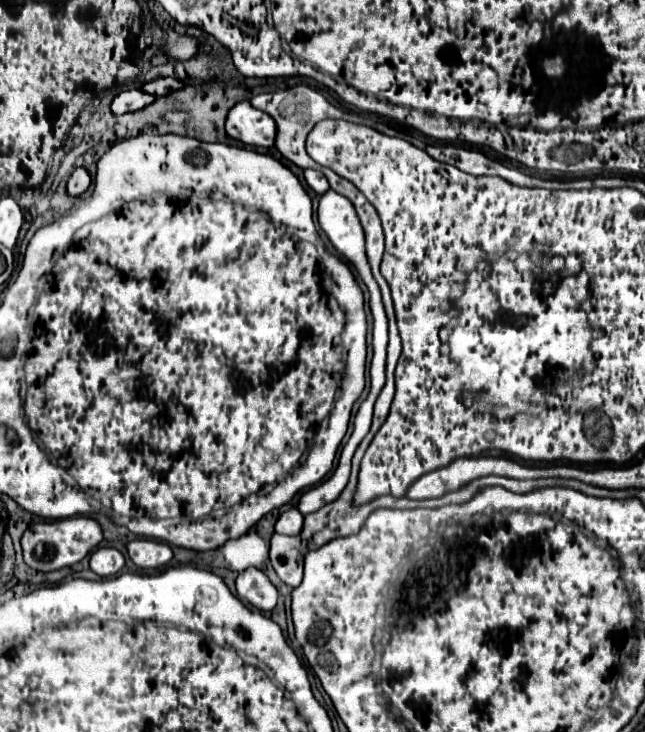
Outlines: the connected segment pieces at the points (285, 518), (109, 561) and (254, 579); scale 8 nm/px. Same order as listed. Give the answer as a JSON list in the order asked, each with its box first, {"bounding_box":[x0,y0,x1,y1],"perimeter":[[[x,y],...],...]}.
[{"bounding_box":[276,507,304,535],"perimeter":[[[292,507],[288,511],[284,511],[278,521],[276,521],[276,533],[284,533],[284,535],[296,535],[300,533],[302,529],[302,521],[304,521],[304,515]]]},{"bounding_box":[90,547,124,577],"perimeter":[[[98,547],[90,557],[90,569],[100,577],[112,577],[124,567],[124,555],[114,547]]]},{"bounding_box":[236,567,278,611],"perimeter":[[[248,567],[236,577],[236,591],[240,599],[248,601],[252,607],[258,607],[260,611],[274,609],[278,601],[278,589],[256,567]]]}]

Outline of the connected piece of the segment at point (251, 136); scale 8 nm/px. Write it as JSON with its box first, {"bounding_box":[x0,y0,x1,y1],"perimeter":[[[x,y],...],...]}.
{"bounding_box":[226,101,276,149],"perimeter":[[[240,101],[228,113],[226,133],[246,145],[272,149],[276,141],[276,123],[268,113],[254,109],[250,101]]]}

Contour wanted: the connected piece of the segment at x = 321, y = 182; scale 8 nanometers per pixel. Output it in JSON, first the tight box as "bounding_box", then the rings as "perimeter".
{"bounding_box":[304,169,330,195],"perimeter":[[[306,169],[306,171],[304,171],[304,177],[306,177],[306,183],[308,183],[318,195],[322,195],[322,193],[326,193],[326,191],[330,189],[330,185],[328,185],[324,173],[320,173],[320,171]]]}

